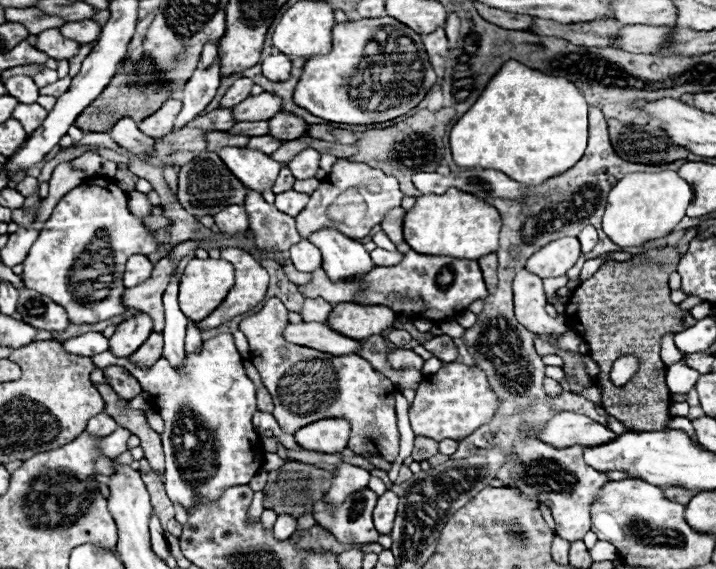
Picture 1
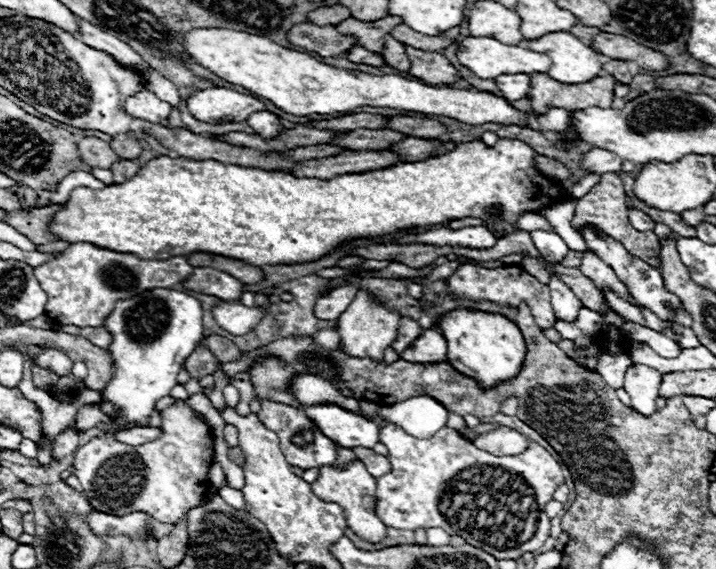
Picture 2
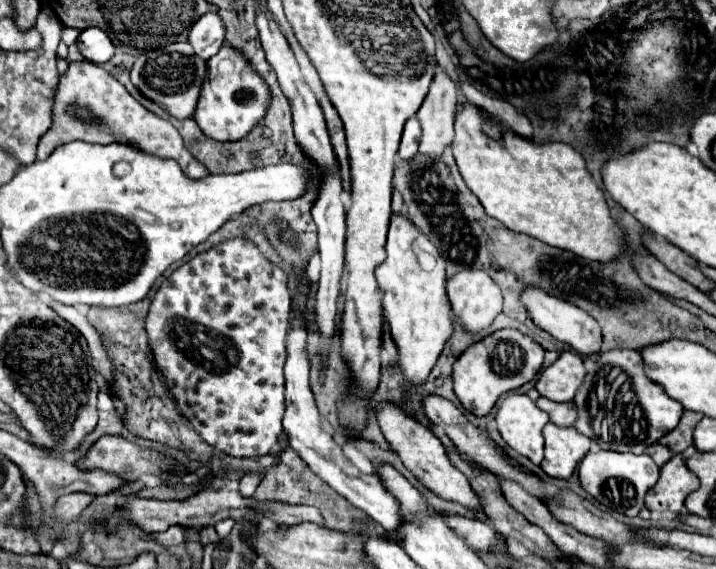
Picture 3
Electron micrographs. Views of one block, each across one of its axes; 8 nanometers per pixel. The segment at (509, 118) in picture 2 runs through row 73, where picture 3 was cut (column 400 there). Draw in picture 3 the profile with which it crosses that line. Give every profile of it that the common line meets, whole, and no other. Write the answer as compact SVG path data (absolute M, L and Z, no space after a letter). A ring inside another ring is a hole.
M392 214L386 260L376 266L376 280L384 292L382 306L392 338L400 352L400 366L408 386L422 384L436 364L444 342L452 334L452 310L446 296L446 262L426 234L404 214ZM446 296L446 304L444 304Z

